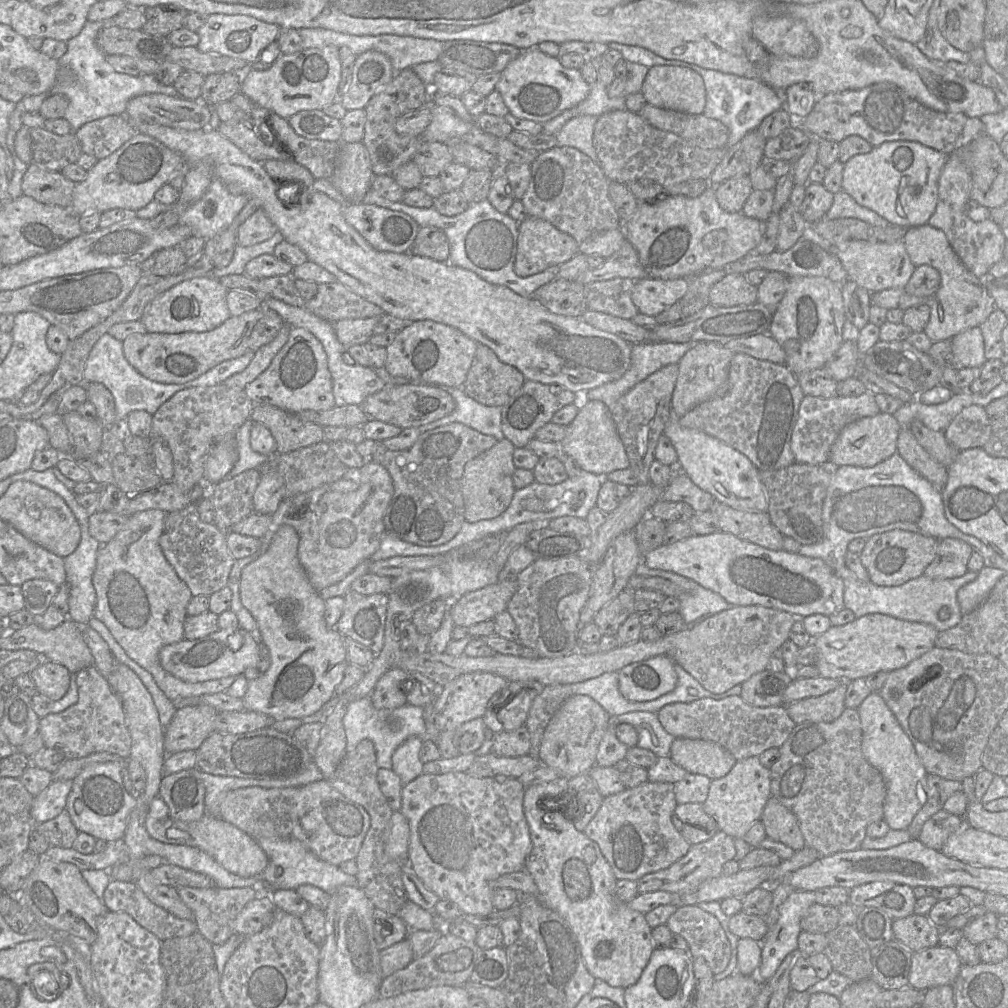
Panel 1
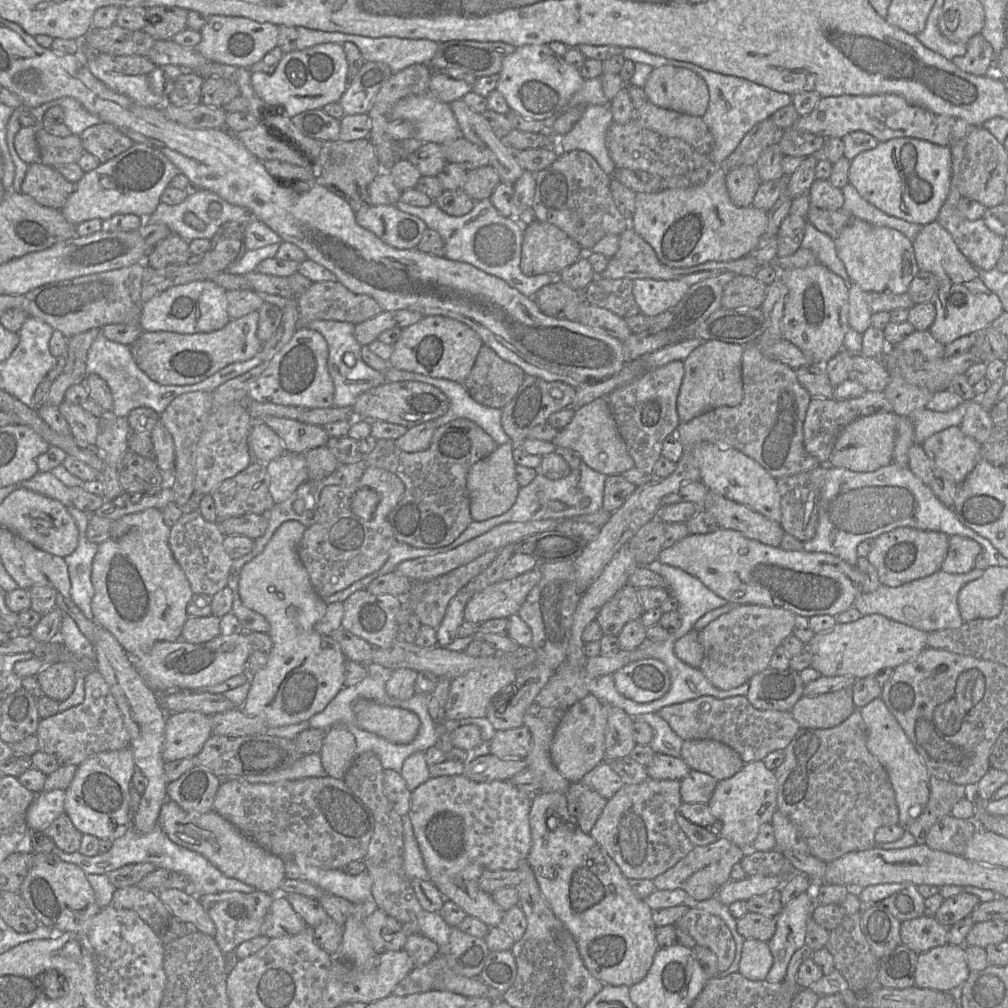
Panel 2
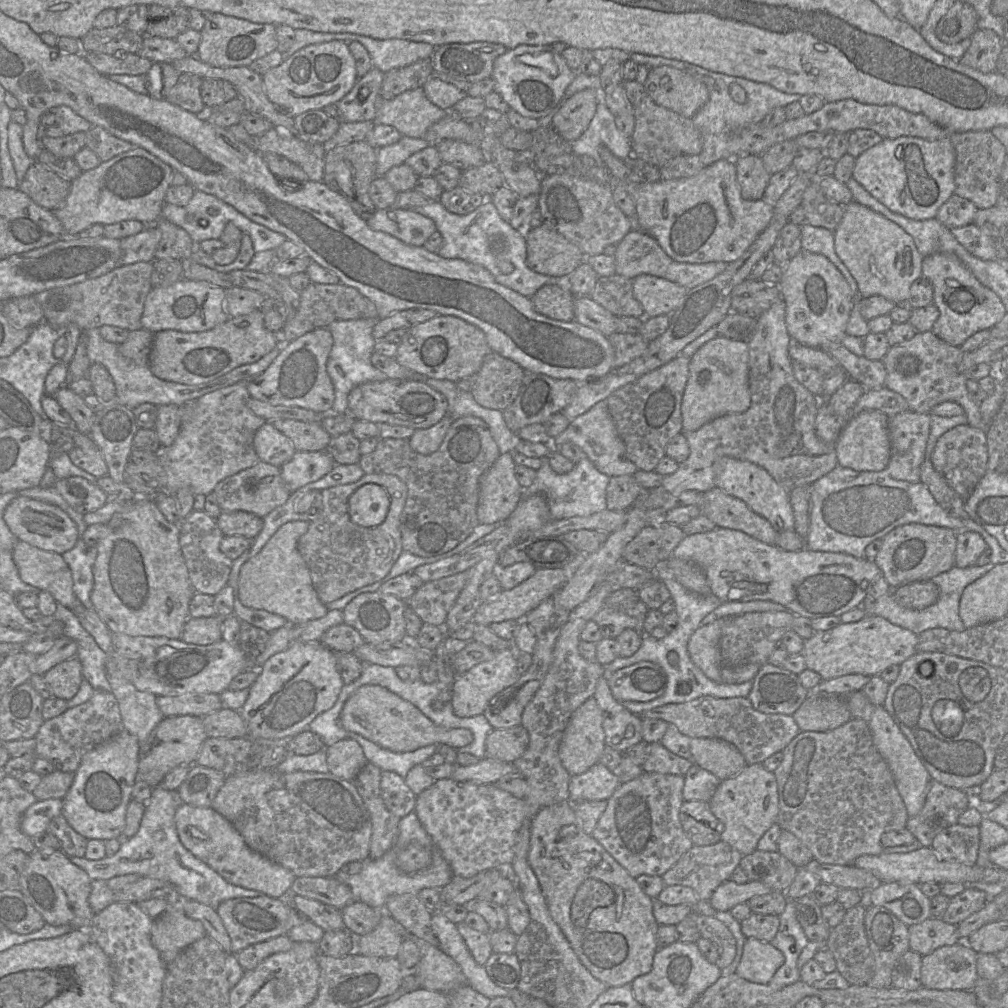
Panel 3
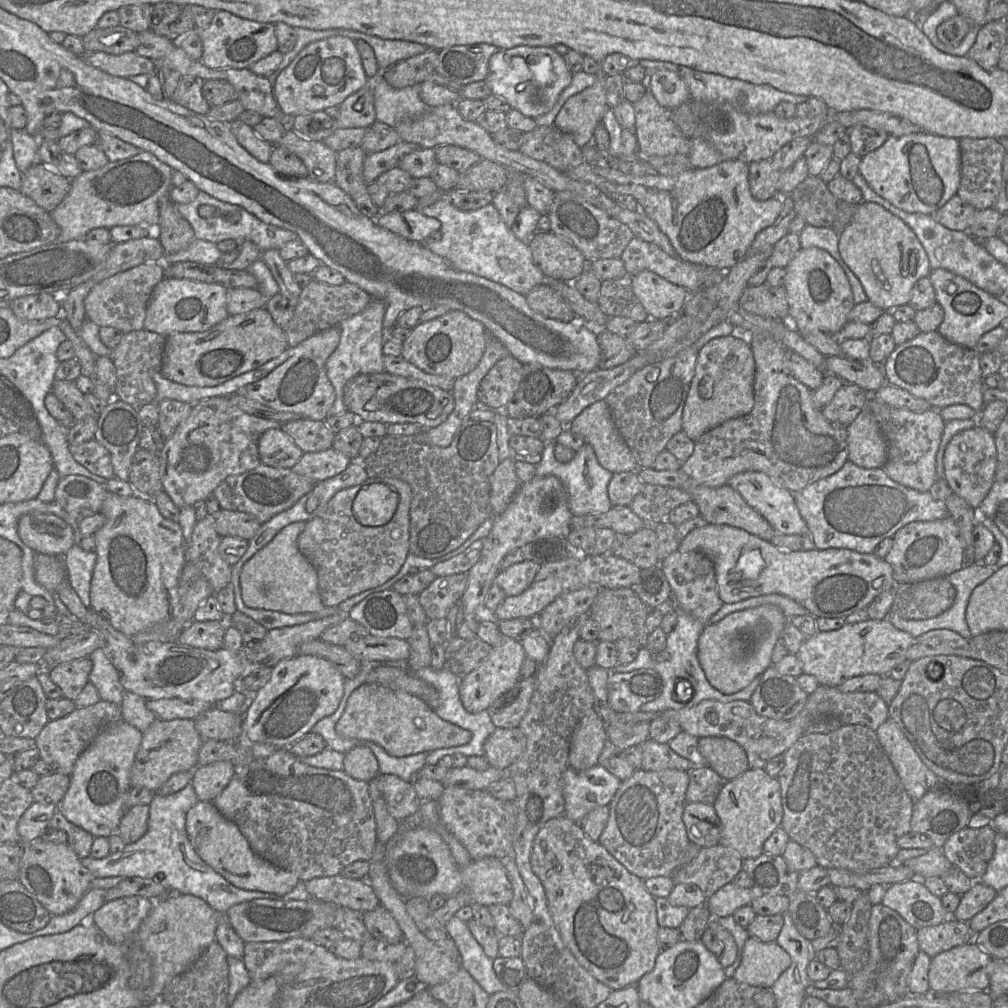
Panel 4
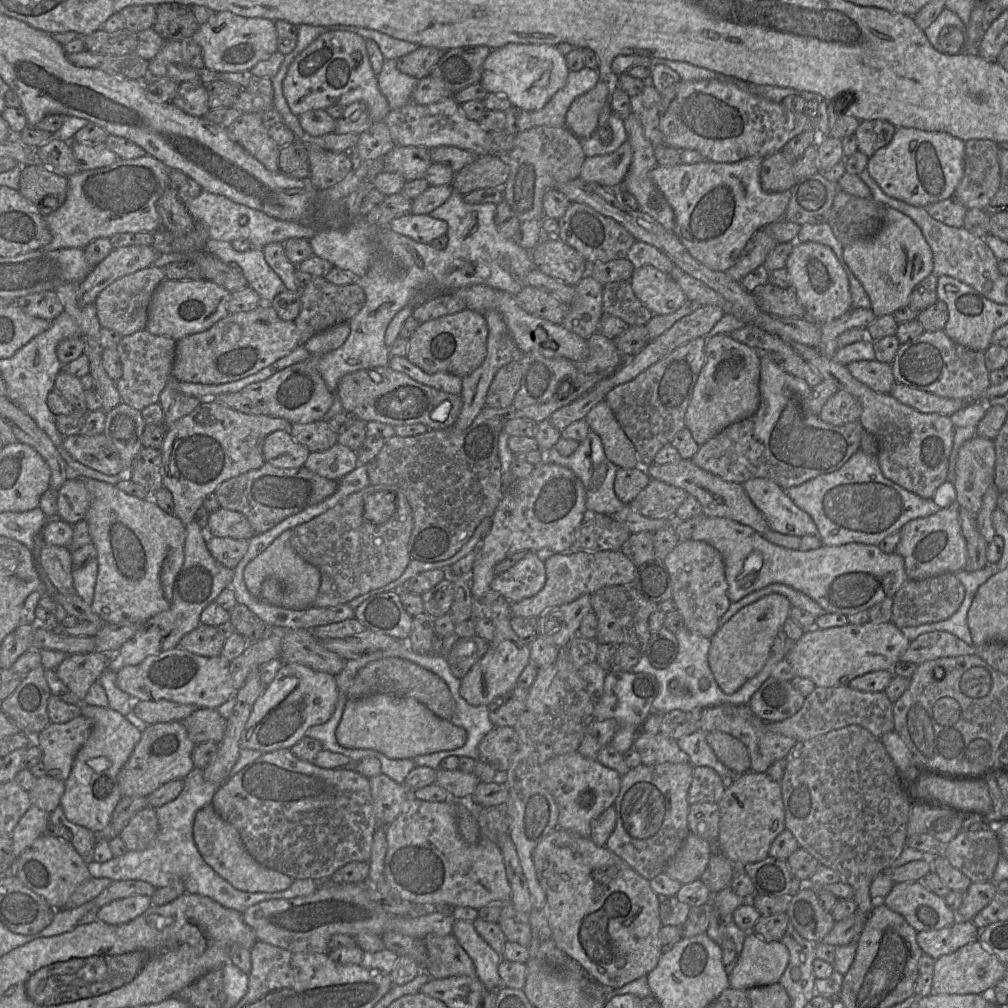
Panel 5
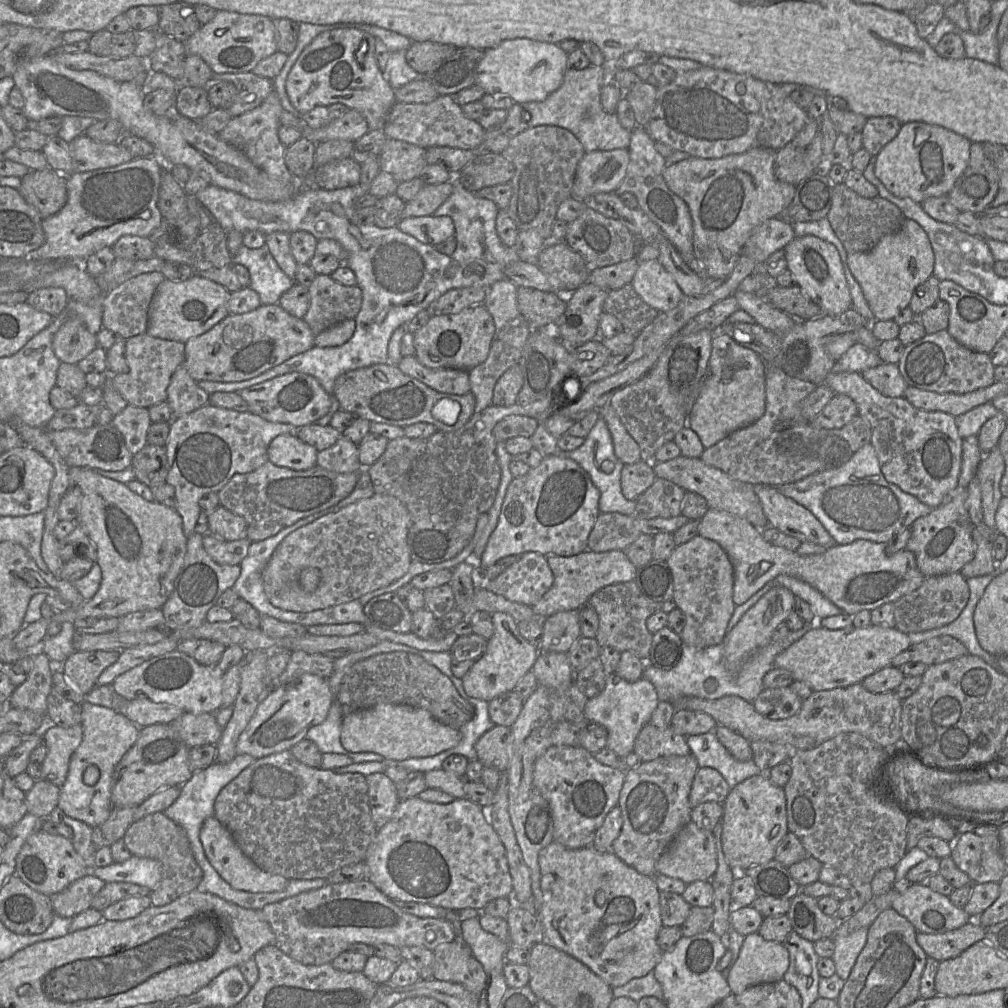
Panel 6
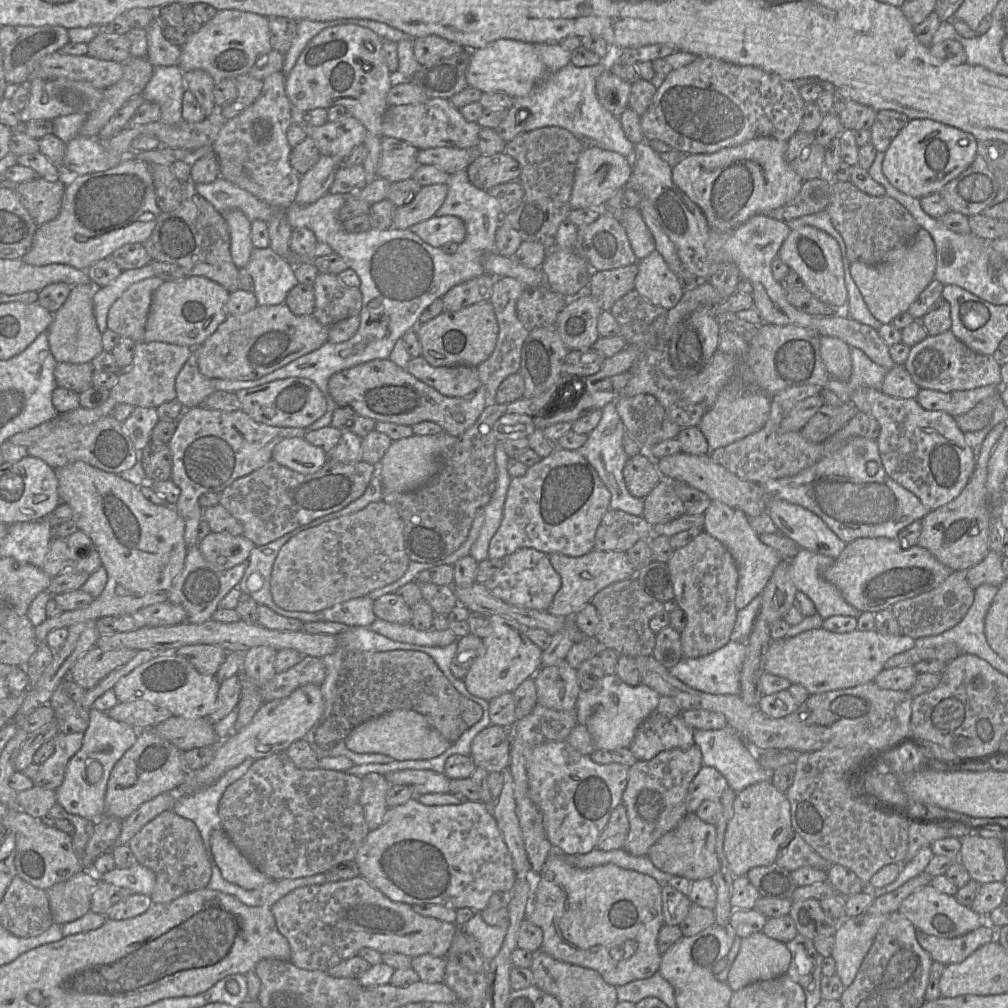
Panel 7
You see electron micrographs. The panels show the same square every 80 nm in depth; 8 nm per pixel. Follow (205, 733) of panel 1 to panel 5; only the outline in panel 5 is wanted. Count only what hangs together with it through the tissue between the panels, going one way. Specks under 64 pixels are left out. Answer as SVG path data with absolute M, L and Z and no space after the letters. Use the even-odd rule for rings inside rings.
M181 721L142 725L142 736L118 774L122 797L148 797L162 785L173 780L184 780L194 769L192 752L196 744L191 740Z

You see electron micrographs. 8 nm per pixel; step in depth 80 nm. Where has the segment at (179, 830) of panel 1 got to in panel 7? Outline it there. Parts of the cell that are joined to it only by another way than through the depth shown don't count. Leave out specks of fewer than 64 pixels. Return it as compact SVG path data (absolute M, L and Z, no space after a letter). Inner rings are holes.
M222 828L211 833L210 846L216 865L228 882L253 890L274 880L259 871L244 856Z

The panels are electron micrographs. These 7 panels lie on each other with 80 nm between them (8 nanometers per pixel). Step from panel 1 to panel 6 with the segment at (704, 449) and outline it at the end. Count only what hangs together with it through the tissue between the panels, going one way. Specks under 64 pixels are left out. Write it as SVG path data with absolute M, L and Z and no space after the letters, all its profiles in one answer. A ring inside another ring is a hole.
M756 484L754 491L768 520L768 526L795 537L800 542L811 542L826 549L836 544L821 522L804 506L784 496L777 487Z

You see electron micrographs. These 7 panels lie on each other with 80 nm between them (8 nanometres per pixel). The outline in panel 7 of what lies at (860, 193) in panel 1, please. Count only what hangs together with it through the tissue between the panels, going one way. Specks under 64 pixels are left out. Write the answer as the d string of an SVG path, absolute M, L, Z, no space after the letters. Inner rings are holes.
M911 119L899 131L885 151L882 171L888 181L900 192L915 198L938 193L949 181L961 174L977 155L978 140L958 128L932 119Z

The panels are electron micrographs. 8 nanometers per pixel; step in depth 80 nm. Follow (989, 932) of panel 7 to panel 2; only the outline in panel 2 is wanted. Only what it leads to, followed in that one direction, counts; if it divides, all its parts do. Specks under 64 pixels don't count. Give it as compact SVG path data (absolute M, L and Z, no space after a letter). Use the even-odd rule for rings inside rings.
M922 915L901 922L900 937L903 945L920 954L947 944L948 930L935 917Z

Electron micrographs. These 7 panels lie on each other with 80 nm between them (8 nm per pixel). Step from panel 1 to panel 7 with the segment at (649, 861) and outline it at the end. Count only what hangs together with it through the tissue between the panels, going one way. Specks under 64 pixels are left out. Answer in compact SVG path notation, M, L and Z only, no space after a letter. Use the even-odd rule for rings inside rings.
M693 744L689 749L674 748L662 751L650 760L637 760L629 767L628 782L621 800L621 804L626 808L629 832L622 849L633 856L645 856L658 838L677 826L688 813L686 809L687 791L690 782L702 766L701 750L696 744Z

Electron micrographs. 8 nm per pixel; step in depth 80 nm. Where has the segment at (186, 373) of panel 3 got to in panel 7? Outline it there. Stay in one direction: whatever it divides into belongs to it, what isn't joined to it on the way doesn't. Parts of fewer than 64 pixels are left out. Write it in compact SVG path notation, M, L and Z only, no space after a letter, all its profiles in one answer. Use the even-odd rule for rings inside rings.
M278 304L278 305L268 305L268 306L257 306L254 309L250 310L249 312L246 312L242 315L228 315L227 318L222 322L218 328L215 330L213 334L211 334L203 344L200 346L194 348L194 352L197 357L198 367L200 372L211 379L227 379L227 380L256 380L261 378L262 376L269 374L288 363L292 362L293 360L308 354L322 345L324 345L326 342L328 342L328 332L329 327L321 324L313 315L295 315L293 314L287 305Z

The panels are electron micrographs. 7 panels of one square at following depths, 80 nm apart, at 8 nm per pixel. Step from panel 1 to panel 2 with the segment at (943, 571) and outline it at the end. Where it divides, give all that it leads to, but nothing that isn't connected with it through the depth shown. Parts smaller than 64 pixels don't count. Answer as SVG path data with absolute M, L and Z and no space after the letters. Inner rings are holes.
M952 535L949 537L947 556L940 570L951 574L967 573L974 568L975 558L981 551L981 545L975 540Z

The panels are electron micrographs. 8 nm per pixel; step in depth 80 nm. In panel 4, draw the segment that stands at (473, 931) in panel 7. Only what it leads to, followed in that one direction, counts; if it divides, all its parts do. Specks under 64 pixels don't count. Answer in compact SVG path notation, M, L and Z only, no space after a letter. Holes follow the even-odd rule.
M453 916L444 927L459 950L461 968L467 970L490 996L507 991L507 987L496 976L493 959L485 954L473 937L467 922Z

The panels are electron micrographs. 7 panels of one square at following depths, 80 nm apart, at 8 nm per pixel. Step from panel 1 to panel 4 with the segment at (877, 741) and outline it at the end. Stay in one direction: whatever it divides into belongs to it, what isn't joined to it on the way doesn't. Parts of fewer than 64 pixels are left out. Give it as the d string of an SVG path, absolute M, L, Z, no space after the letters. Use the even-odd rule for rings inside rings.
M891 718L875 732L905 791L915 804L933 788L937 776L922 762L911 742Z

